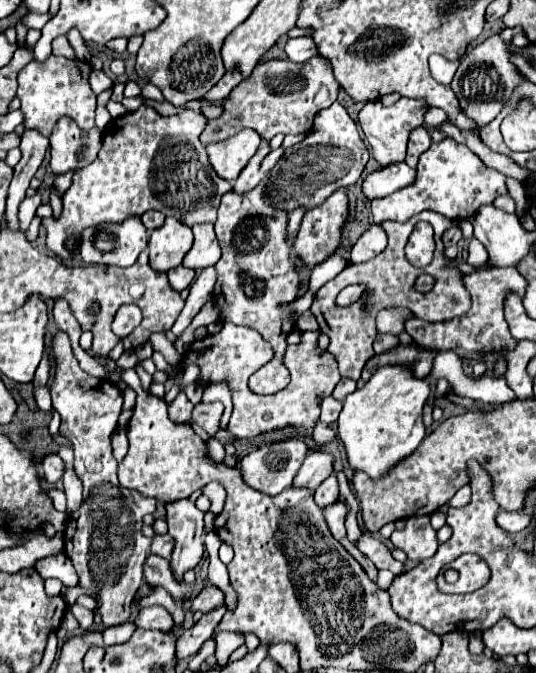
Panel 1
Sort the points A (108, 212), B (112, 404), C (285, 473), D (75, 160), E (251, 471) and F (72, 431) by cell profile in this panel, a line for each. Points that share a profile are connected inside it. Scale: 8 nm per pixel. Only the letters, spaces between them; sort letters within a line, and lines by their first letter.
A
B F
C E
D

